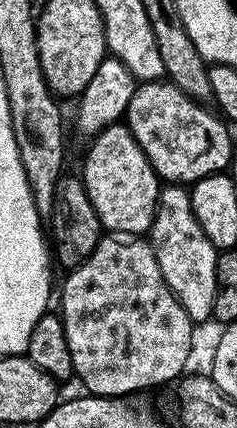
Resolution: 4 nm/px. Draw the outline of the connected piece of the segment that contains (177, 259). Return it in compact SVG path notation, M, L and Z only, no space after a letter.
M168 184L161 189L160 198L156 201L150 241L154 256L158 260L158 268L162 268L162 276L170 292L174 292L178 304L186 308L186 316L190 316L193 324L209 321L214 308L214 268L218 251L206 236L206 232L202 232L202 224L198 224L192 211L189 191L183 185Z

